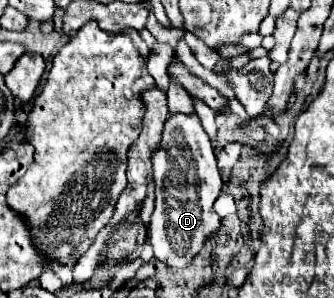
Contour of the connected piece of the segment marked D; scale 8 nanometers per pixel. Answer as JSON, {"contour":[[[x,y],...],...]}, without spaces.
{"contour":[[[196,114],[194,116],[168,116],[164,124],[164,132],[162,132],[162,148],[154,152],[152,164],[154,164],[154,180],[156,180],[156,208],[148,224],[150,244],[154,250],[154,258],[164,262],[170,272],[178,272],[180,268],[186,268],[200,254],[204,242],[220,230],[220,222],[222,222],[220,216],[212,208],[216,198],[220,196],[222,178],[216,166],[214,146],[208,134],[204,132]]]}

